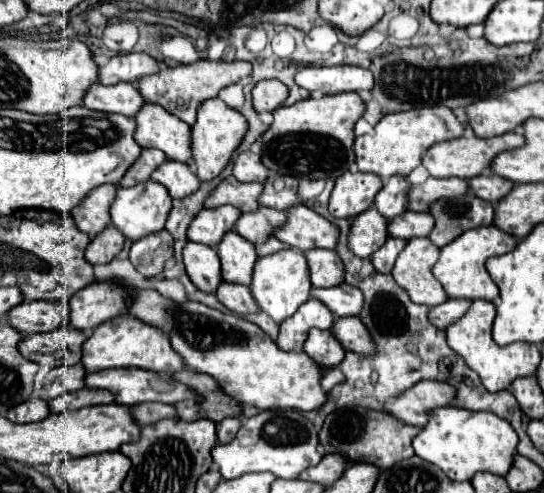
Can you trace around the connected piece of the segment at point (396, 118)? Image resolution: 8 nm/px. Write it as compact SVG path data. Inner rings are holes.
M422 107L402 113L390 113L380 119L372 133L356 137L354 143L356 165L362 173L374 173L382 181L386 181L392 175L406 177L410 175L412 169L420 165L420 159L428 147L432 147L438 141L460 137L462 131L464 131L462 123L448 107Z

